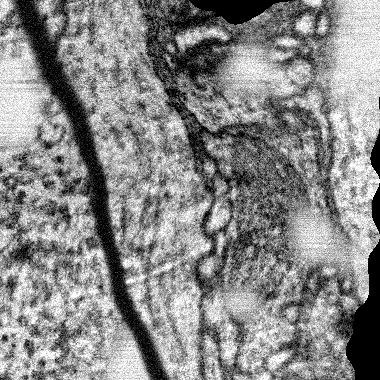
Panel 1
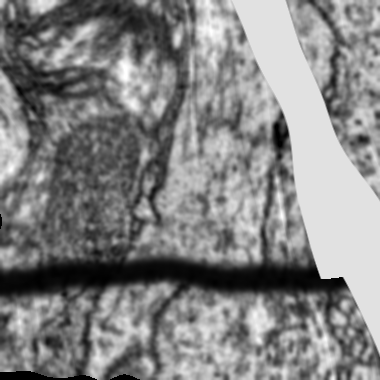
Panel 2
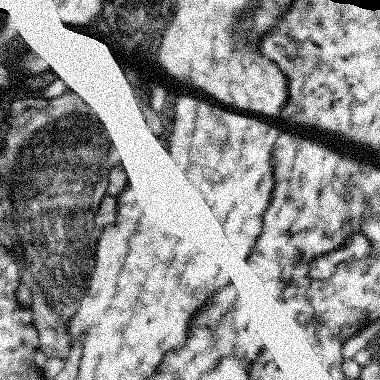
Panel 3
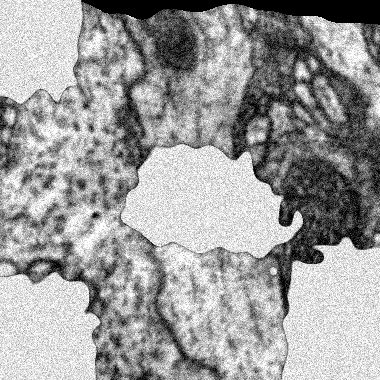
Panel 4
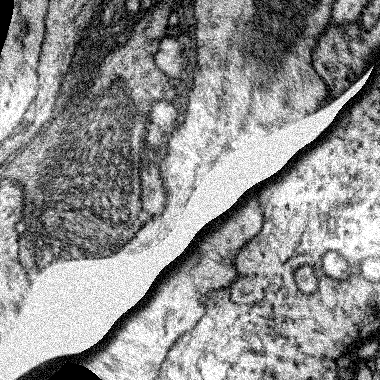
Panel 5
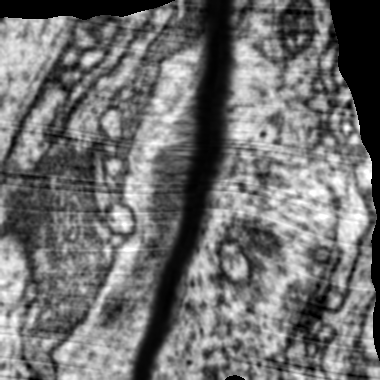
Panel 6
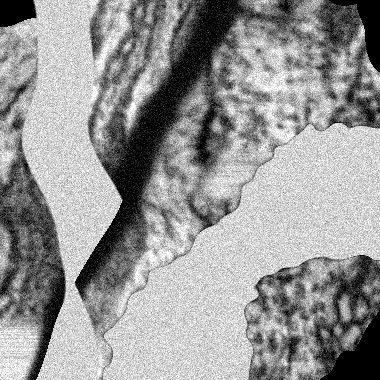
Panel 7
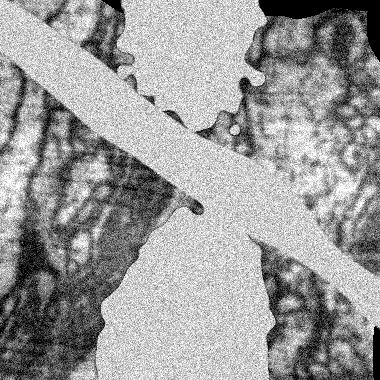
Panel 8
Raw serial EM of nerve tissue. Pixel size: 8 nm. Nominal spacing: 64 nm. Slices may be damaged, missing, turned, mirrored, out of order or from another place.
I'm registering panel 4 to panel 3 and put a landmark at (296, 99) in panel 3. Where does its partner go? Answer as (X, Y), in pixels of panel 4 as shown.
(119, 110)

